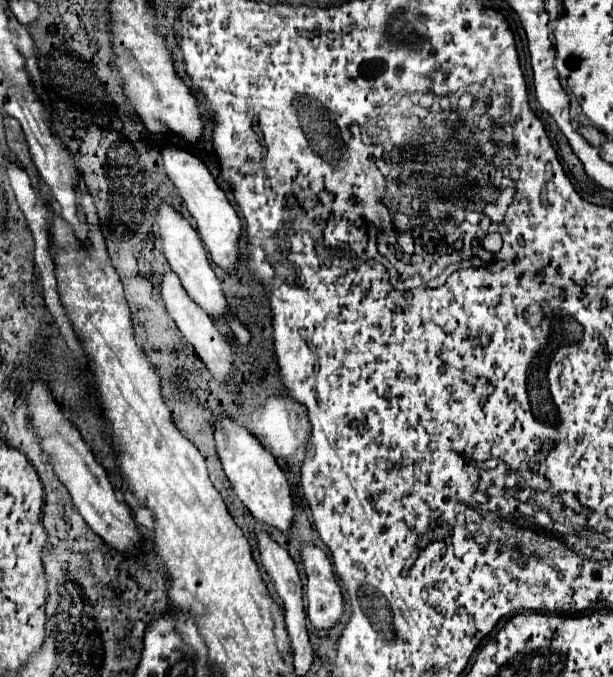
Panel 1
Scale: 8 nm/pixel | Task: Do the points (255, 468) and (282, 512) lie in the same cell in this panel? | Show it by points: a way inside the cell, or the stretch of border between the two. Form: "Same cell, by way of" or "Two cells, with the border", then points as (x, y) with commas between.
Same cell, by way of (267, 489)

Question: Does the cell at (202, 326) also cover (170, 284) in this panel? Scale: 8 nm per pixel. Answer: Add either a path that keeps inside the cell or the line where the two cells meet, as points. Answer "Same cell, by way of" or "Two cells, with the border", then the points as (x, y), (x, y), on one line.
Same cell, by way of (185, 306)

